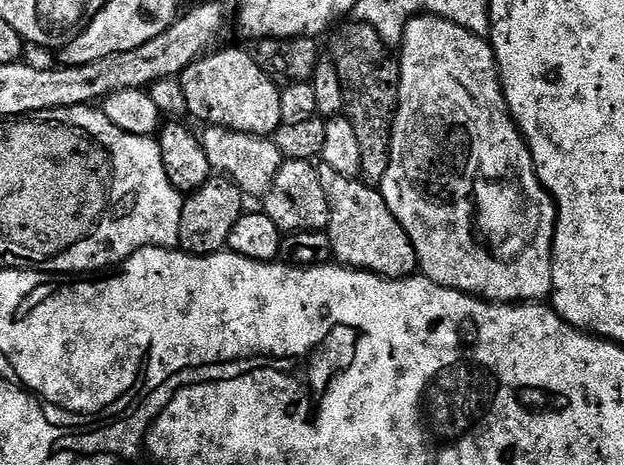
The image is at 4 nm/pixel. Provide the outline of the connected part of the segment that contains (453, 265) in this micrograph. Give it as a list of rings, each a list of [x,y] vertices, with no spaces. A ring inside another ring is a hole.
[[[418,16],[409,19],[409,25],[405,28],[405,36],[399,47],[399,61],[401,83],[399,84],[397,115],[393,121],[387,172],[379,184],[379,189],[383,200],[387,200],[387,208],[391,208],[395,220],[399,220],[399,224],[407,232],[415,248],[420,273],[435,284],[458,290],[464,294],[471,294],[474,298],[484,298],[486,302],[537,304],[548,299],[553,292],[553,233],[557,231],[557,208],[553,195],[537,179],[537,169],[533,167],[529,146],[509,114],[509,105],[505,99],[505,93],[501,90],[501,77],[497,74],[497,61],[493,58],[492,45],[482,35],[472,34],[467,28],[446,18]],[[483,186],[503,186],[503,188],[513,190],[517,210],[481,210],[479,190]]]

